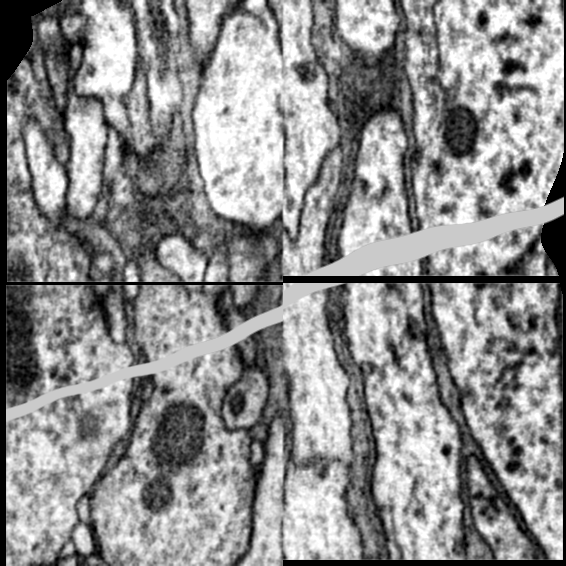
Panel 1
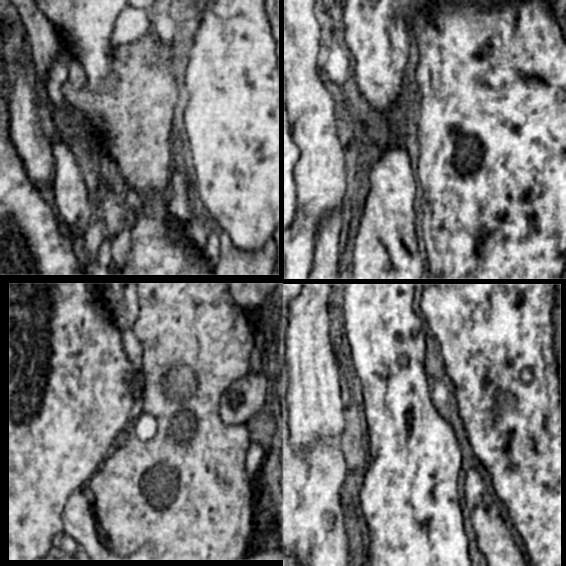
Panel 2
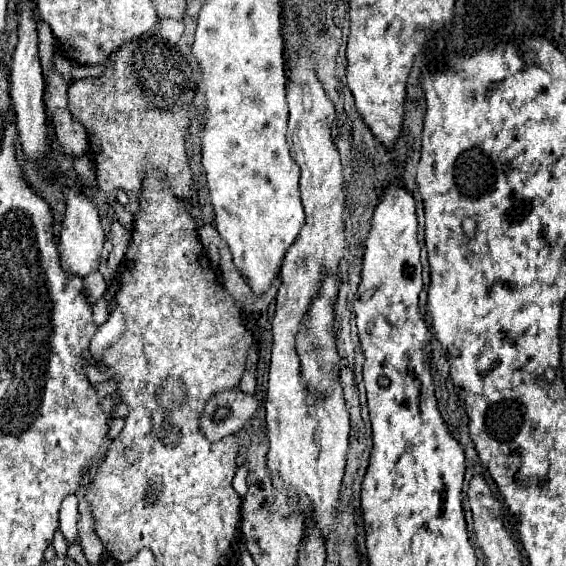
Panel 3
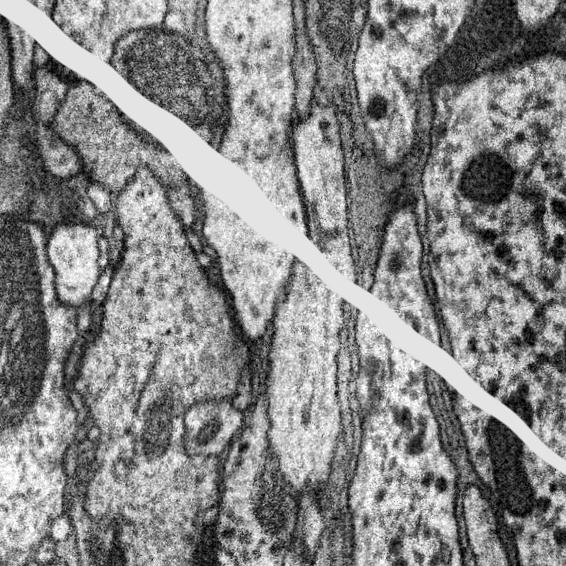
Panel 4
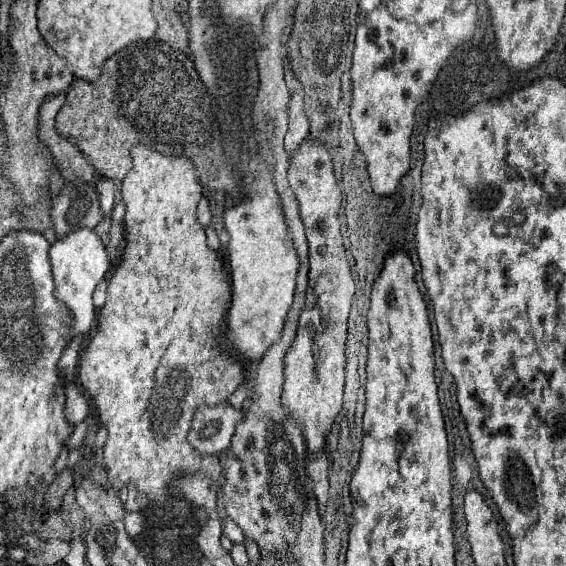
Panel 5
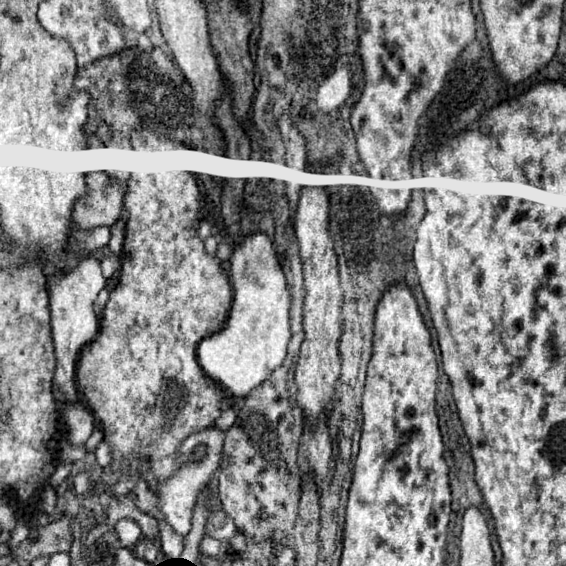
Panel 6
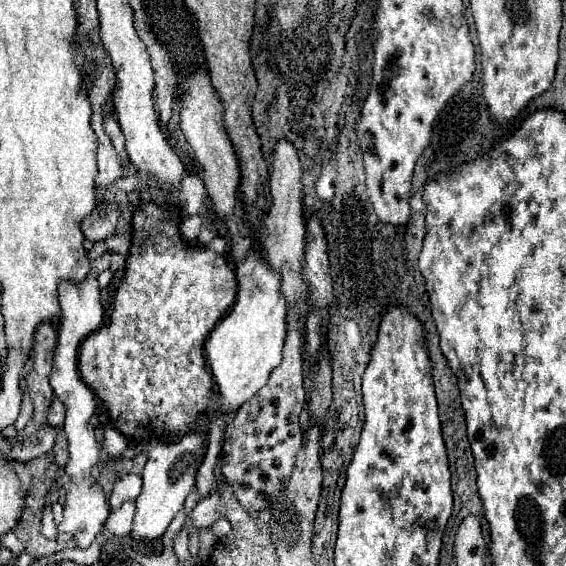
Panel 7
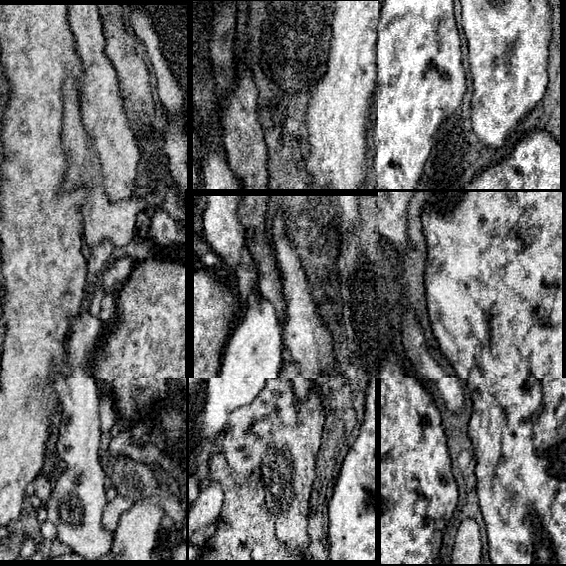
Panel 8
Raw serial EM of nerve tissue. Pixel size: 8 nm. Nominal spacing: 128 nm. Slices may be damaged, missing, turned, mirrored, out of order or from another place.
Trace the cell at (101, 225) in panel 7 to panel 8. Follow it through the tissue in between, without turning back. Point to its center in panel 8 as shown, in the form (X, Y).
(100, 257)

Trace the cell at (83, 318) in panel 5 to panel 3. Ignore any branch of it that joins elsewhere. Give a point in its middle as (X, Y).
(81, 243)

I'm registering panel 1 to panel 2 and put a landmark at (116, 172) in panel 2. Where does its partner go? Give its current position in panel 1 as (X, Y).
(125, 175)

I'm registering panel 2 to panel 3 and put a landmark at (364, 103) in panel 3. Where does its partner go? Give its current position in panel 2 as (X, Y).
(364, 98)

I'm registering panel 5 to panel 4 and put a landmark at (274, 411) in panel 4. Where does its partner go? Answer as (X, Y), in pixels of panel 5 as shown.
(281, 402)

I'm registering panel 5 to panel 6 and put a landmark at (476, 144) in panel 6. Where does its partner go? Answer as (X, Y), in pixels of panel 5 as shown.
(475, 151)

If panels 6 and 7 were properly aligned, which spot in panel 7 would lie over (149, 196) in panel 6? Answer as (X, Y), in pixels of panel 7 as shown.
(150, 186)

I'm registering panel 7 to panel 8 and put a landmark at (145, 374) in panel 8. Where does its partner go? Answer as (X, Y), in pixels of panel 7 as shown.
(150, 374)

